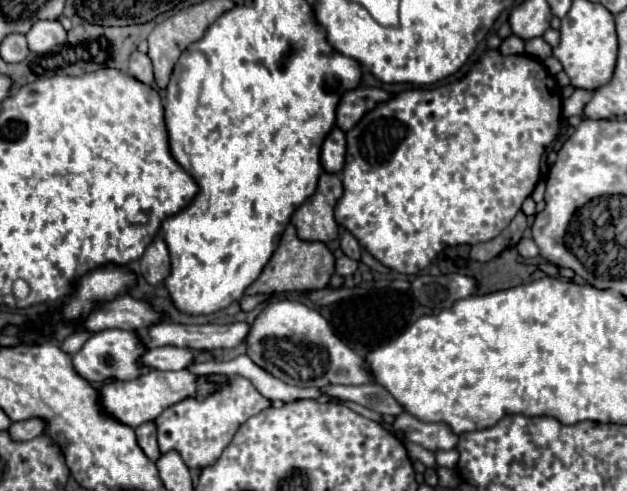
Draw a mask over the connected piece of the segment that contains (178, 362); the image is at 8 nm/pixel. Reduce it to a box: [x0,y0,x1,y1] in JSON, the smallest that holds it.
[138,347,196,371]

